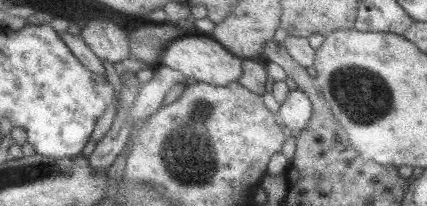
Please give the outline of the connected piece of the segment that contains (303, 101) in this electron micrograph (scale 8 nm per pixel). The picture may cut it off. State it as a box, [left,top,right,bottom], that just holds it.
[278,88,312,134]

